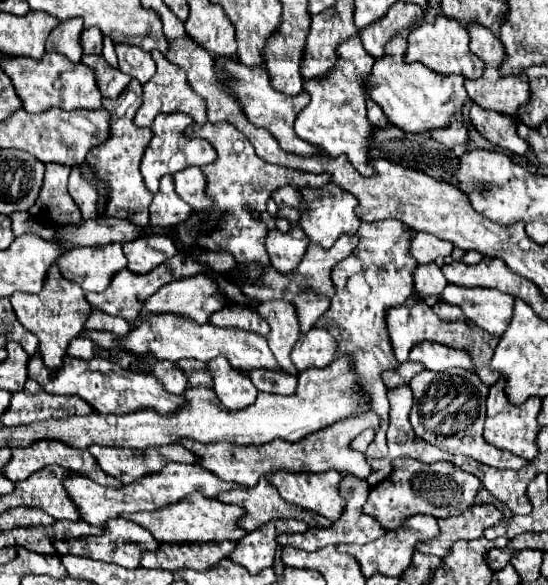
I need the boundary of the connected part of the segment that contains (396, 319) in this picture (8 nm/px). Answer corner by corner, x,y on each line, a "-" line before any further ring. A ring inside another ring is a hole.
413,293
403,305
399,307
393,307
391,313
387,315
387,329
389,329
389,337
391,337
391,345
393,345
393,353
397,357
399,363
407,361
409,359
409,351
413,349
413,345
421,343
421,341
433,341
433,343
441,343
441,345
451,345
455,349
467,349
471,353
471,357
475,357
475,367
477,367
477,373
481,377
481,381
485,385
491,385
499,379
497,373
491,371
489,367
489,361
491,361
491,353
495,351
497,343
499,343
499,337
487,333
485,329
469,323
469,321
451,321
451,323
445,323
441,321
433,311
431,307
425,305
425,301

